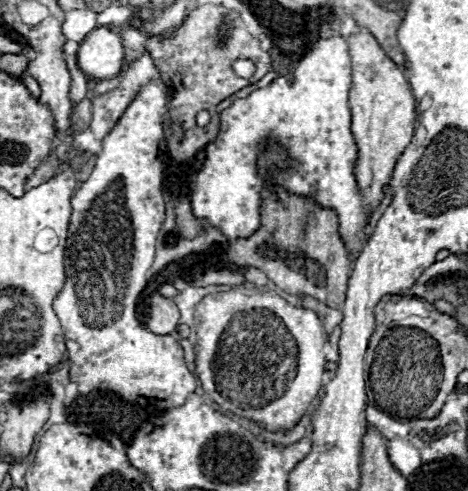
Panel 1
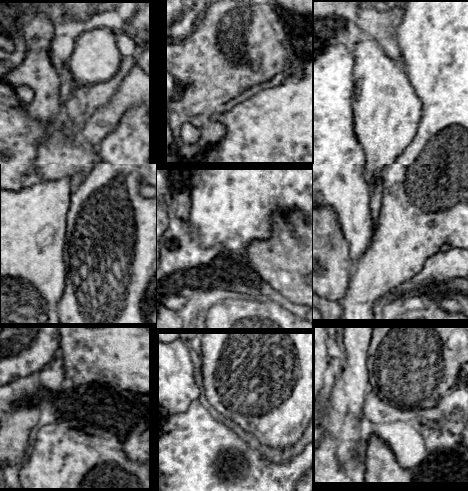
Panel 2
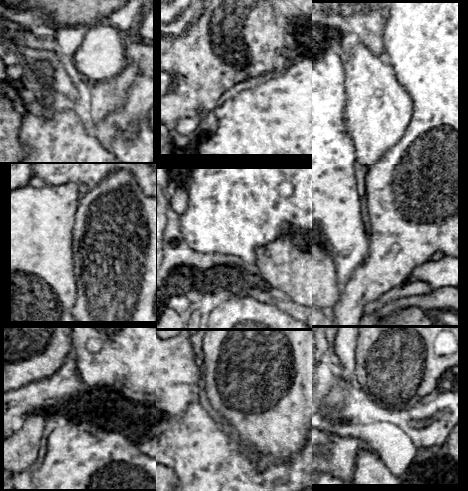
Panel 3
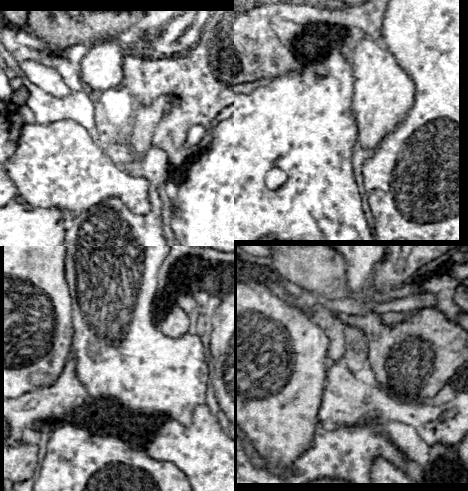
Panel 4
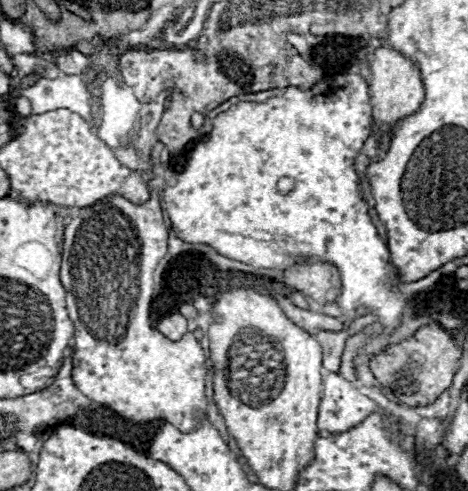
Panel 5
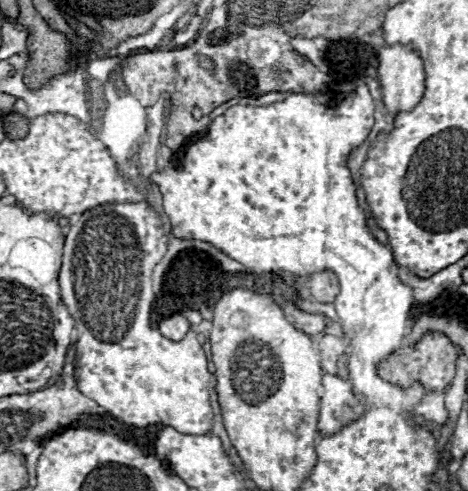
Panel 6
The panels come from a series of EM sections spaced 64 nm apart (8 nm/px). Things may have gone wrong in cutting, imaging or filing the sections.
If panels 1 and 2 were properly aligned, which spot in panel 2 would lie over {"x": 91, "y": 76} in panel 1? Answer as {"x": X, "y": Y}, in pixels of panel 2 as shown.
{"x": 83, "y": 79}

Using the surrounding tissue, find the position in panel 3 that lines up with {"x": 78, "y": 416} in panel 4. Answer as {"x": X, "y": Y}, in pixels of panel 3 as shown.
{"x": 78, "y": 413}

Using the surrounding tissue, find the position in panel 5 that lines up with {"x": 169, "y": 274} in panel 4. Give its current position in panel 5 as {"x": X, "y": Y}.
{"x": 165, "y": 274}

